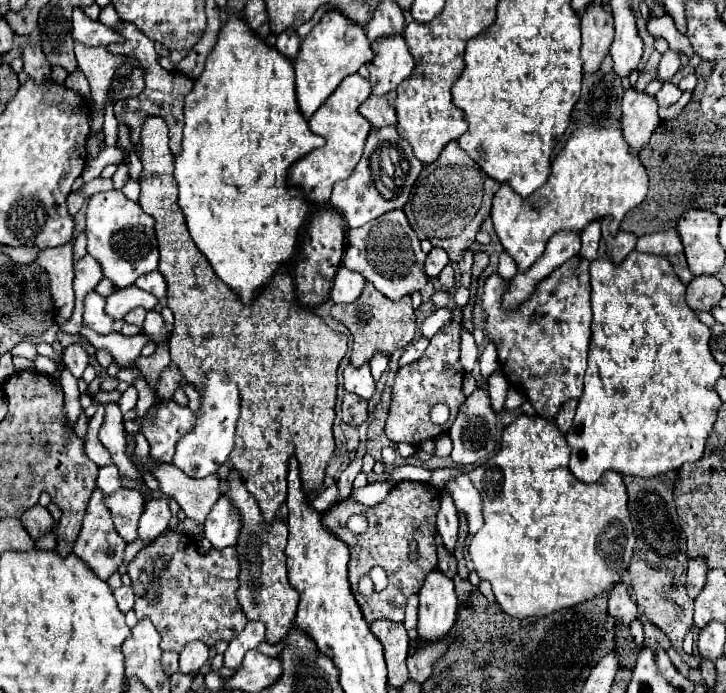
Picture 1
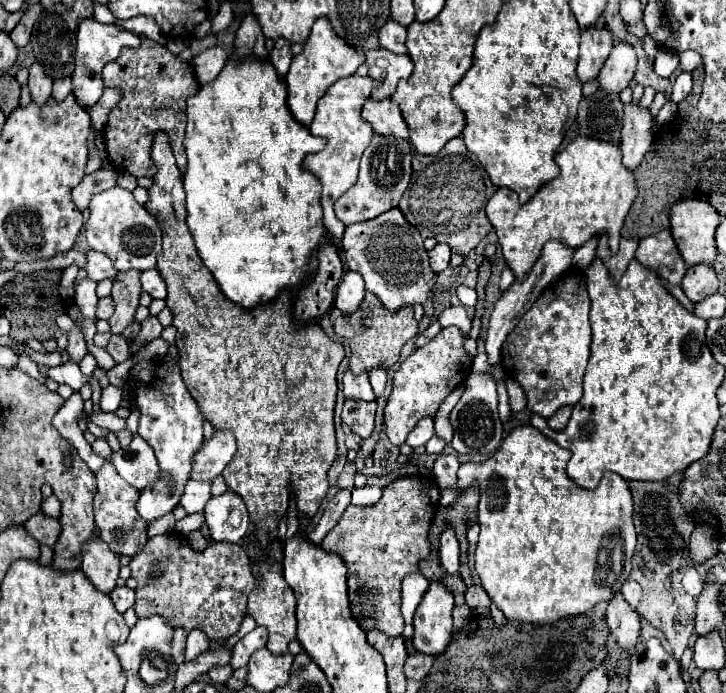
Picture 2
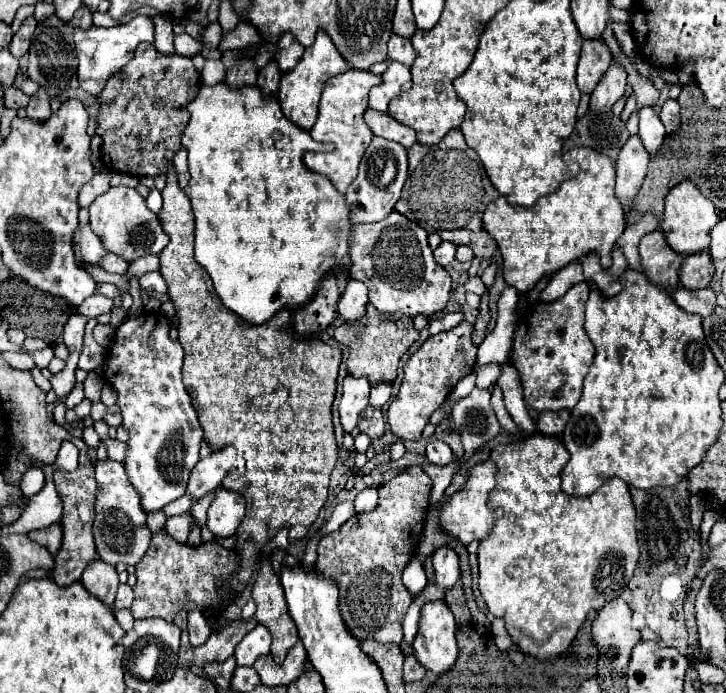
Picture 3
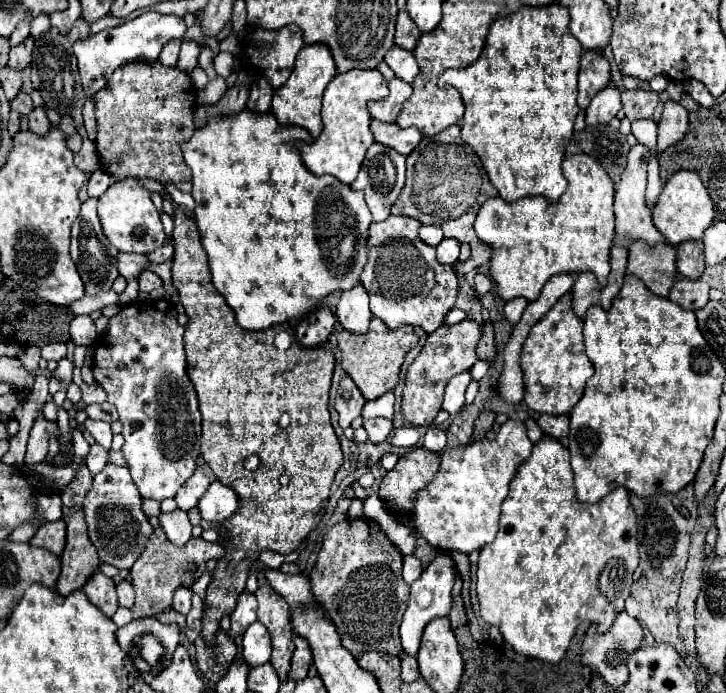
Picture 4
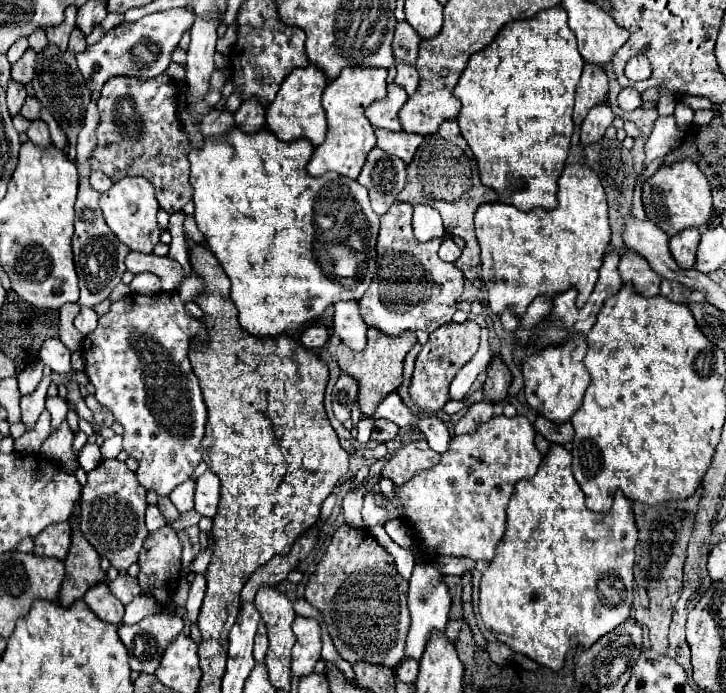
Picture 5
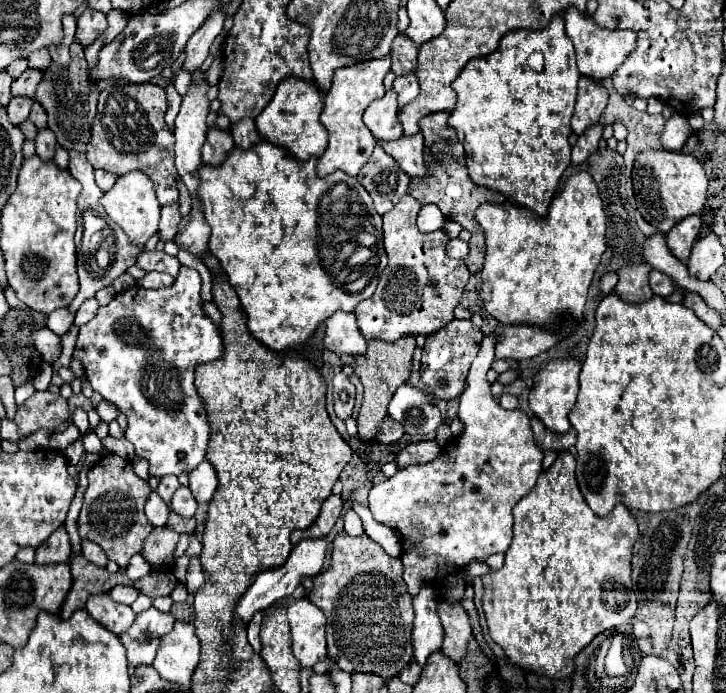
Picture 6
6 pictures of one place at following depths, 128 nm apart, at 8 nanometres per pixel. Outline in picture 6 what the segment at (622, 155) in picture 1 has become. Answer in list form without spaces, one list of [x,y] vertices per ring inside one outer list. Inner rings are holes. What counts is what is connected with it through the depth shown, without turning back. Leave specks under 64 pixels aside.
[[[580,170],[564,182],[560,194],[552,200],[548,216],[540,218],[526,208],[518,208],[512,202],[504,204],[482,204],[476,210],[476,222],[484,230],[486,256],[482,266],[482,288],[480,296],[484,308],[502,324],[534,324],[552,326],[568,310],[574,320],[582,320],[582,310],[586,304],[588,288],[592,284],[594,272],[600,264],[600,256],[606,250],[606,214],[596,188],[594,178]]]

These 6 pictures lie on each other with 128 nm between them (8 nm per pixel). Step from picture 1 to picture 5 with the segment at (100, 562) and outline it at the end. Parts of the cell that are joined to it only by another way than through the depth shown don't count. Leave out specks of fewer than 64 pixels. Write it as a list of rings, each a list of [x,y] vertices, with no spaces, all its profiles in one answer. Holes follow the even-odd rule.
[[[100,582],[96,586],[92,586],[86,594],[84,594],[84,602],[88,604],[88,608],[102,618],[104,622],[110,624],[120,624],[122,616],[124,616],[124,604],[110,592],[108,582]]]

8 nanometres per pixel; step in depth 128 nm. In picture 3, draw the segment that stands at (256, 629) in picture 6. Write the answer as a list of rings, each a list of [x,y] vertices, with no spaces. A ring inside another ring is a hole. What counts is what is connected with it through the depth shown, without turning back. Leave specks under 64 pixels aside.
[[[256,624],[244,636],[244,640],[236,646],[236,652],[234,652],[236,664],[238,666],[252,666],[258,656],[270,652],[270,642],[272,642],[272,638],[270,638],[268,628],[264,628],[262,624]]]

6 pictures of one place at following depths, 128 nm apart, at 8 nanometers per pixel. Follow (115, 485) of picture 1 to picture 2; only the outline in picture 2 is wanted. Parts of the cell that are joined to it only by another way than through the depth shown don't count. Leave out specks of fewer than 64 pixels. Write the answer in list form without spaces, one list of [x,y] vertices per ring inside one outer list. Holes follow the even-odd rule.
[[[74,392],[64,404],[62,408],[56,412],[54,416],[54,426],[58,428],[58,432],[78,450],[78,454],[82,456],[82,460],[90,466],[92,472],[98,472],[98,468],[104,466],[104,458],[96,456],[90,448],[90,444],[84,440],[82,436],[82,430],[78,426],[78,418],[84,410],[84,400],[80,396],[80,392]]]

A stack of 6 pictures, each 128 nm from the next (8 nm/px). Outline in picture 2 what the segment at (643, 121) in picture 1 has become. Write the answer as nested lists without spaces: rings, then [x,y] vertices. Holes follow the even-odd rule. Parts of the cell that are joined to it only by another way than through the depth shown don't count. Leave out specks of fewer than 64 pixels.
[[[640,102],[624,104],[620,148],[624,154],[622,162],[626,168],[634,170],[644,158],[644,154],[650,150],[654,142],[652,126],[654,126],[654,120],[652,120],[650,108],[642,108]]]

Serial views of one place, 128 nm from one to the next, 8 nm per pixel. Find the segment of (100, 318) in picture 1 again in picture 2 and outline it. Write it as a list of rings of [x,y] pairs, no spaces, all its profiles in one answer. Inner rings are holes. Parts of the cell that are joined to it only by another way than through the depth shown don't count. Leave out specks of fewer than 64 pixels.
[[[84,278],[78,282],[76,286],[76,306],[80,308],[84,318],[96,320],[96,304],[98,304],[98,296],[96,296],[96,282]]]

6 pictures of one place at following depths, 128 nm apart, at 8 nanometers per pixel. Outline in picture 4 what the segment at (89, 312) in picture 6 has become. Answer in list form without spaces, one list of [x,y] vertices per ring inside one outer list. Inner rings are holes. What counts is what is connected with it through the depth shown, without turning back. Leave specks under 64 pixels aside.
[[[76,316],[70,322],[70,340],[74,346],[90,346],[96,340],[96,328],[90,316]]]

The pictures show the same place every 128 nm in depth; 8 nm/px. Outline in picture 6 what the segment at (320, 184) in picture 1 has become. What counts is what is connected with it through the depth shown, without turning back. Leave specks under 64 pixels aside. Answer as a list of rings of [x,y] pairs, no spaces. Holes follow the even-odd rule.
[[[386,56],[386,58],[370,60],[370,62],[360,62],[348,68],[338,68],[334,72],[334,80],[330,90],[324,96],[324,110],[320,116],[320,122],[324,124],[330,136],[328,148],[318,158],[318,166],[316,166],[316,174],[320,178],[324,178],[326,174],[332,174],[334,170],[344,170],[350,176],[358,176],[360,168],[368,162],[378,140],[362,122],[362,112],[372,100],[378,100],[384,96],[386,90],[382,80],[388,70],[390,70],[390,58]]]

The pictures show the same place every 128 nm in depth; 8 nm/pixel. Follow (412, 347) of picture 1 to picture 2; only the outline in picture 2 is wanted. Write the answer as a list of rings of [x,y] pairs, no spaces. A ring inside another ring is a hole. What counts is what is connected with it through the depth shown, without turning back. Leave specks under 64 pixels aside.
[[[432,322],[418,338],[416,338],[416,342],[414,342],[414,348],[420,348],[420,346],[424,346],[424,344],[428,344],[436,334],[440,332],[440,324],[438,322]]]

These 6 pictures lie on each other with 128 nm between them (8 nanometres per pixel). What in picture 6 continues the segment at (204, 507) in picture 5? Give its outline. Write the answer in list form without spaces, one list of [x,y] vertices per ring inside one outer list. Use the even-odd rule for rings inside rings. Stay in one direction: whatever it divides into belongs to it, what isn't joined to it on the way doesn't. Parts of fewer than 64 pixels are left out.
[[[208,460],[198,464],[198,468],[194,468],[194,472],[190,472],[190,490],[198,504],[208,504],[212,500],[216,488],[218,488],[218,478],[216,478],[212,464],[208,464]]]

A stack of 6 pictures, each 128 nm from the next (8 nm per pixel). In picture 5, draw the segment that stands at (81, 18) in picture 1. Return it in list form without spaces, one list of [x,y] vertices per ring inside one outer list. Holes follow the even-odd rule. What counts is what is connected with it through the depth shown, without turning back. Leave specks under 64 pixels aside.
[[[172,8],[112,28],[100,38],[100,42],[76,54],[78,68],[86,80],[86,86],[92,92],[100,92],[106,80],[110,80],[112,76],[136,76],[136,78],[160,76],[168,68],[170,54],[178,46],[184,30],[192,28],[192,20],[194,14],[188,12],[186,8]],[[134,48],[136,48],[136,56],[134,56]]]

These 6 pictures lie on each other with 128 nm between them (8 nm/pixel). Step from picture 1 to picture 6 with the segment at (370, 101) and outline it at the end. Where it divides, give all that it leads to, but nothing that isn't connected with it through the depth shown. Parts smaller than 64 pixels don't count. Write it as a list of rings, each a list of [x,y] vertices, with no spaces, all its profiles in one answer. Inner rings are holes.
[[[420,134],[416,136],[402,136],[398,140],[380,140],[378,142],[384,152],[388,152],[398,164],[400,168],[416,178],[416,176],[424,176],[424,158],[422,158],[422,150],[424,150],[424,140]]]

